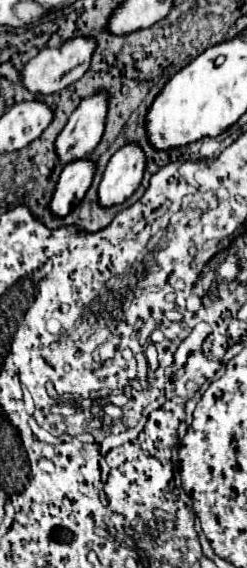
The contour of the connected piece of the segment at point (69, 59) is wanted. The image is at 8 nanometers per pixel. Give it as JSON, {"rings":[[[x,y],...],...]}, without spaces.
{"rings":[[[72,38],[64,42],[60,48],[44,48],[32,60],[28,60],[20,70],[22,86],[32,94],[56,94],[82,78],[82,74],[90,66],[92,52],[94,52],[94,42],[90,38]]]}

